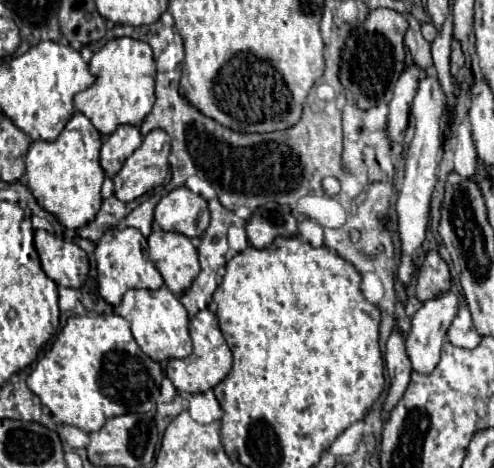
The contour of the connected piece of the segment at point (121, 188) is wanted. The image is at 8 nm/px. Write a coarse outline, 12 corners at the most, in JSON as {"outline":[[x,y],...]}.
{"outline":[[150,131],[114,177],[128,203],[168,175],[170,137]]}

